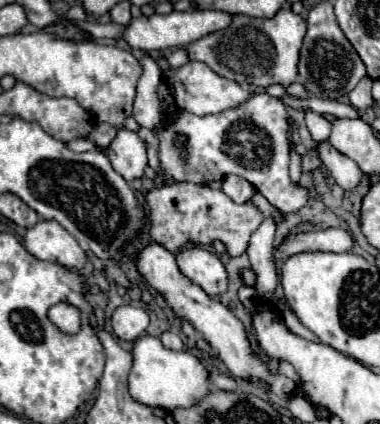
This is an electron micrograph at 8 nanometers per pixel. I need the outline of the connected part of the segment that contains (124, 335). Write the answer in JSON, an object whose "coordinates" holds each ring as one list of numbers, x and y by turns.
{"coordinates":[[119,306,111,320,115,336,123,342,135,342,149,326,149,314,135,306]]}

